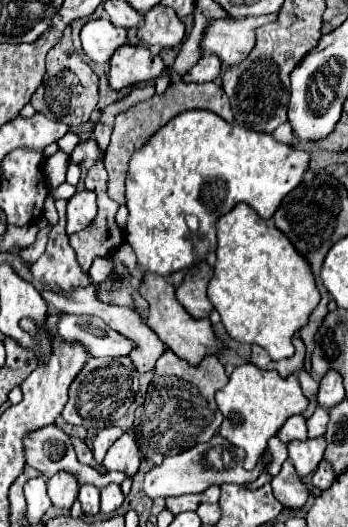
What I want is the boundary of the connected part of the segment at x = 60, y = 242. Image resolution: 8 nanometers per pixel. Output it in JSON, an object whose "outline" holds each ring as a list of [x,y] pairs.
{"outline":[[[61,199],[55,201],[55,207],[59,211],[59,227],[51,229],[47,249],[39,261],[31,265],[31,275],[43,285],[55,285],[61,291],[73,291],[91,285],[91,277],[79,267],[75,251],[71,251],[69,235],[65,231],[65,203],[67,201]]]}

